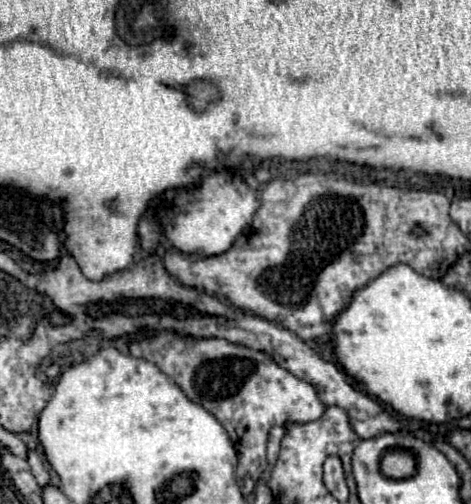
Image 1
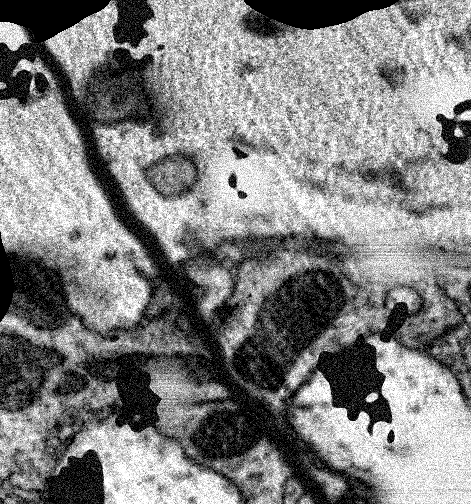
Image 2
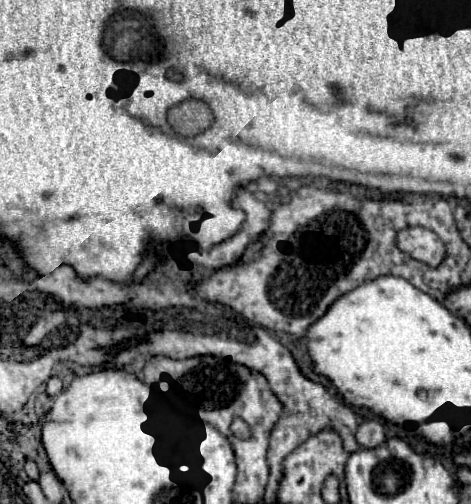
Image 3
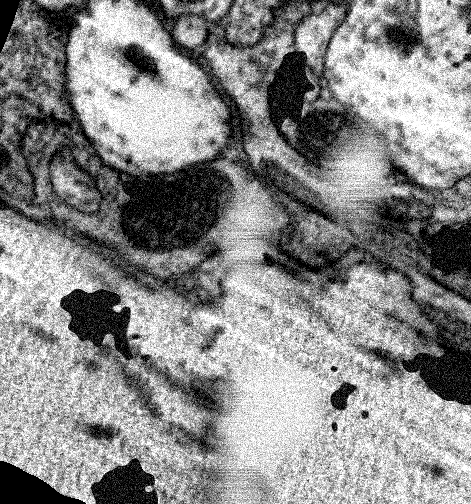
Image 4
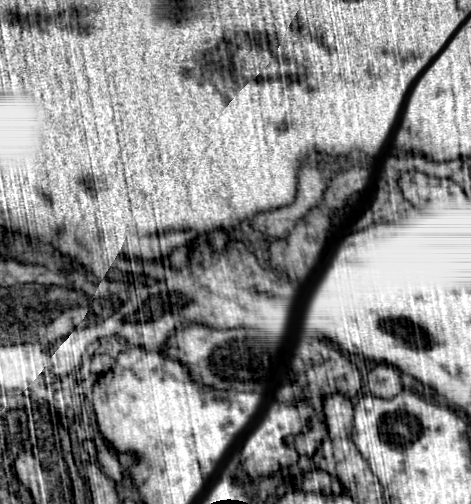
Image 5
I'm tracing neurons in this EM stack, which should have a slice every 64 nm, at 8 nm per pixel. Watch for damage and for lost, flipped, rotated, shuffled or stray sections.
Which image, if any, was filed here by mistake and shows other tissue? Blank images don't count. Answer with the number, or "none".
none

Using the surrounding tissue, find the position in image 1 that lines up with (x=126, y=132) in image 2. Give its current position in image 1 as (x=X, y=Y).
(x=156, y=53)

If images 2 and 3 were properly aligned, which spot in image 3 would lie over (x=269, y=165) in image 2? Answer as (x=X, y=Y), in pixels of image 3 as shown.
(x=298, y=100)

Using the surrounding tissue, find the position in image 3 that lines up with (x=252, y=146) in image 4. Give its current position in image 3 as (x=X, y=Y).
(x=270, y=351)

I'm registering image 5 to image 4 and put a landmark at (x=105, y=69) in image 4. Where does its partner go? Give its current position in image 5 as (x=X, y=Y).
(x=453, y=317)

